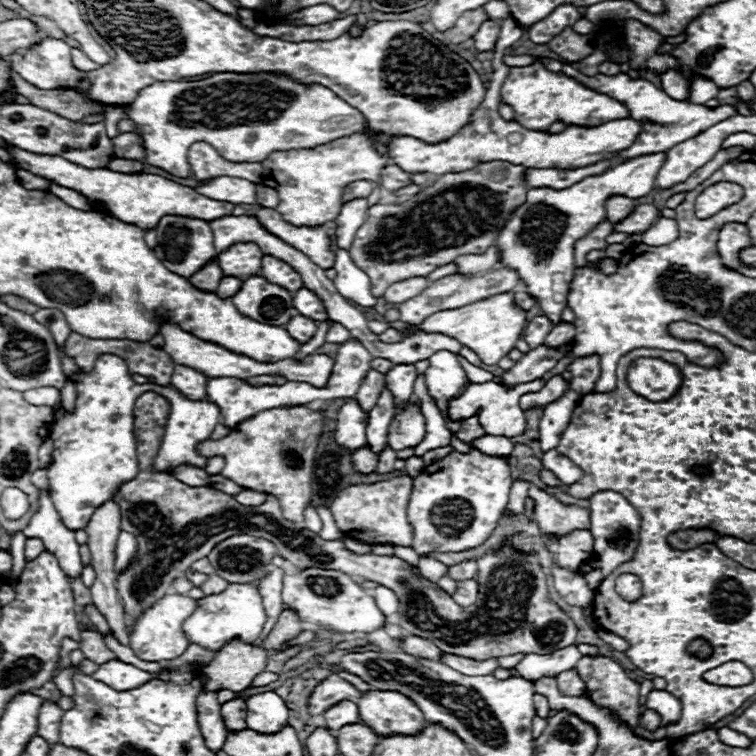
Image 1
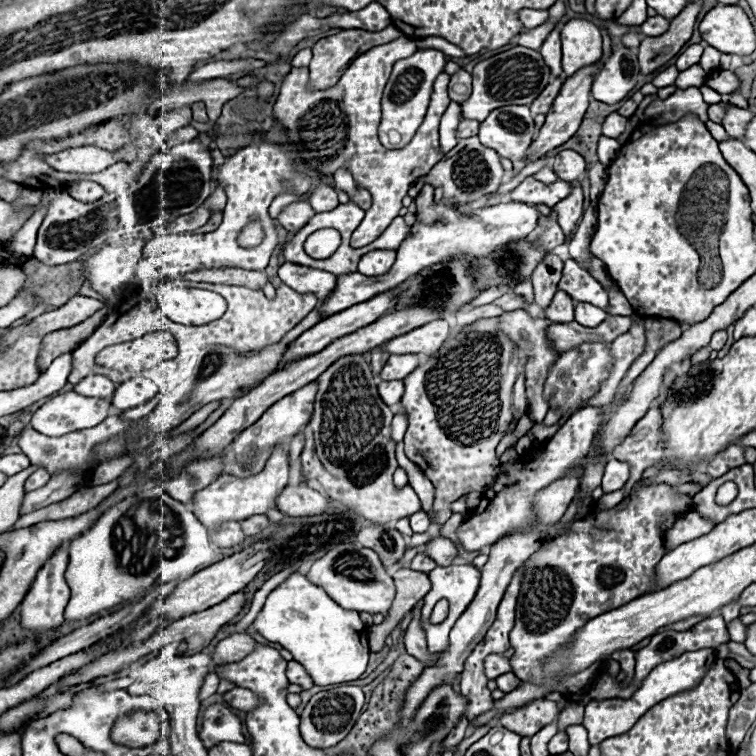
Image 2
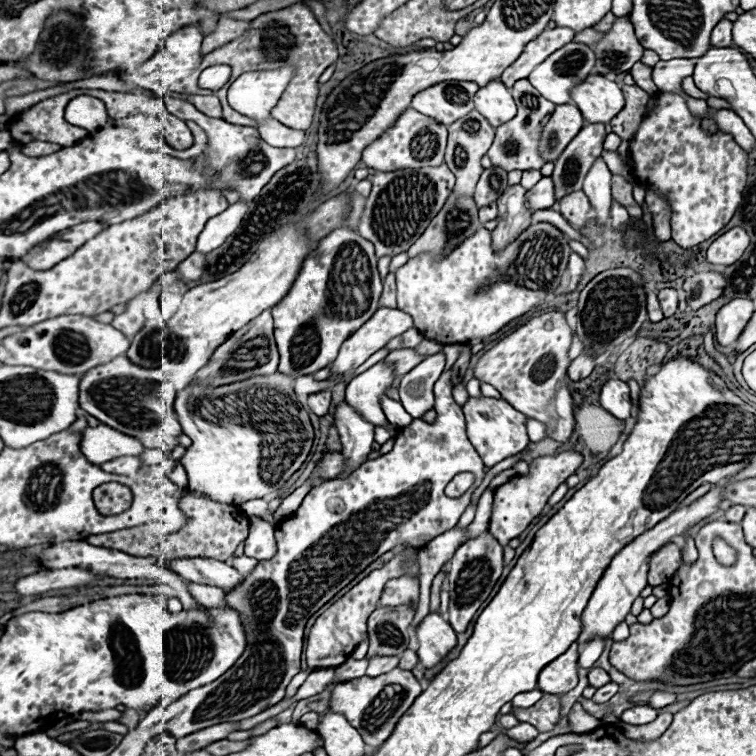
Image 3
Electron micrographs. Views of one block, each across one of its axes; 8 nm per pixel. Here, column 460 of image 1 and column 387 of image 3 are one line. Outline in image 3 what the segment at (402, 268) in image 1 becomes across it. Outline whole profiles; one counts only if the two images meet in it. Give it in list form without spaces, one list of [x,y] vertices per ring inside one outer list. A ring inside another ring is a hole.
[[[446,164],[418,170],[374,172],[370,176],[372,192],[366,198],[366,208],[358,224],[358,232],[376,246],[376,256],[396,256],[406,252],[428,228],[430,220],[444,206],[454,188],[454,174]]]

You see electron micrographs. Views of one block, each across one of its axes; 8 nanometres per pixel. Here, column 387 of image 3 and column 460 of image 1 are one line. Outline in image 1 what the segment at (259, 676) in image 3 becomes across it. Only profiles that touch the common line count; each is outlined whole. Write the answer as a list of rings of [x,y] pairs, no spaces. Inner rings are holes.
[[[470,450],[470,454],[450,452],[442,460],[428,466],[420,476],[414,478],[414,490],[408,502],[408,520],[414,526],[414,544],[416,554],[432,554],[432,552],[462,552],[484,544],[484,540],[498,526],[510,496],[510,466],[502,458],[486,456],[478,450]]]

